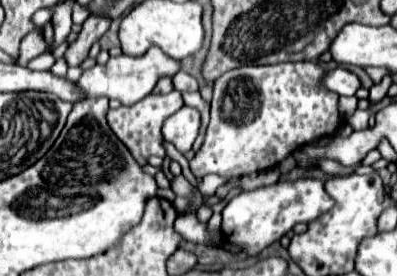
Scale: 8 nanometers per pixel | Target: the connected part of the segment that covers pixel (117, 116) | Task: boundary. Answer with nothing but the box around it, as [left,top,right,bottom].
[107,91,183,165]

